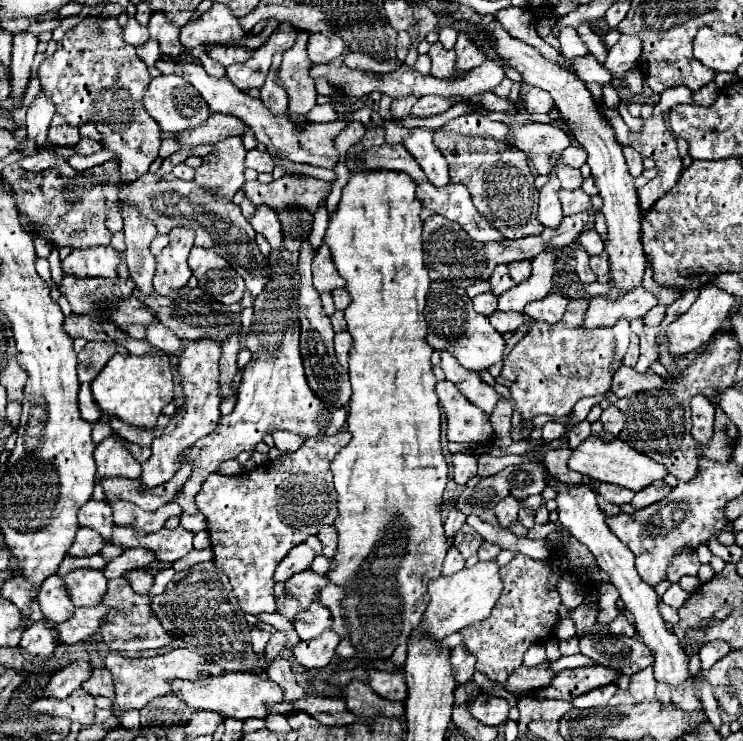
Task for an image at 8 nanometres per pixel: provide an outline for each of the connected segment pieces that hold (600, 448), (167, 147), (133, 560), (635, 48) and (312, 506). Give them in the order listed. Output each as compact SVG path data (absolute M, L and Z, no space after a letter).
M600 432L596 436L588 436L576 450L572 450L570 468L574 468L574 472L580 472L584 476L590 476L594 480L600 482L610 482L610 484L618 484L624 488L630 488L634 492L650 486L656 480L664 480L668 476L668 468L662 462L656 462L652 458L648 458L642 452L636 452L634 448L630 448L626 442L618 440L616 436L608 434L608 432Z
M164 132L162 138L164 138L164 140L162 140L162 148L160 148L160 156L162 156L162 158L166 158L166 156L170 156L170 154L174 154L174 152L178 152L178 150L182 148L182 146L178 144L178 140L174 140L174 138L176 138L174 134L166 134L166 132Z
M128 548L122 552L122 556L110 560L104 572L106 572L106 578L118 578L122 576L122 572L144 568L150 562L154 562L154 552L146 552L146 548Z
M622 36L610 50L606 56L606 62L602 64L612 76L620 78L624 76L626 70L634 68L638 64L640 58L640 48L642 48L642 40L638 40L636 36Z
M342 430L334 436L326 436L322 440L310 438L296 452L282 454L276 460L268 460L250 472L242 472L236 476L224 476L214 472L212 476L206 476L206 482L202 482L202 488L196 496L196 506L206 516L208 522L214 562L228 576L234 596L238 598L238 604L244 612L248 614L274 612L276 604L274 604L272 576L276 566L282 562L282 558L288 554L290 548L302 544L308 536L316 534L324 524L332 524L336 520L338 510L334 508L332 472L326 472L326 466L330 466L336 452L344 448L350 442L350 438L352 436L348 430Z

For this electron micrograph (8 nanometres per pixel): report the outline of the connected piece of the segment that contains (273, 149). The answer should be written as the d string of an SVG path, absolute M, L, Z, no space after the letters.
M158 60L156 68L162 74L178 74L182 76L186 82L194 84L194 88L198 88L200 96L206 100L206 104L210 106L212 112L218 114L230 114L240 118L246 128L250 128L256 136L258 142L262 142L264 146L268 146L268 152L272 156L280 156L286 158L290 162L308 162L314 166L322 166L322 168L334 168L334 164L338 162L338 152L332 146L334 136L346 126L346 122L328 122L328 124L306 124L302 128L296 128L288 118L276 118L258 98L252 98L248 94L244 94L242 90L234 88L234 84L230 84L230 80L220 78L212 78L206 74L206 70L200 64L176 64L176 62L166 62L166 60Z

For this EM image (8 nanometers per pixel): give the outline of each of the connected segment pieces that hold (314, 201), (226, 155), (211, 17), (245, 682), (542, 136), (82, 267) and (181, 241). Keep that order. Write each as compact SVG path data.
M284 174L270 184L262 184L258 180L244 184L244 196L254 204L266 204L276 212L288 208L306 208L314 212L318 204L328 196L330 182L316 180L312 176L302 174Z
M240 136L214 144L214 152L196 168L194 182L200 186L216 186L216 198L232 200L244 184L244 156L246 148Z
M214 2L212 8L198 20L180 28L180 42L184 48L194 48L196 42L238 46L238 42L244 38L248 38L248 32L242 30L238 18L232 16L228 6L218 2Z
M224 672L222 676L212 676L208 682L190 682L190 680L174 680L172 694L182 696L184 702L194 710L214 710L226 718L248 720L248 718L264 718L266 706L282 702L282 688L272 680L262 680L252 672Z
M528 122L524 126L514 124L512 132L508 134L508 140L518 150L530 154L560 154L572 144L572 138L564 128L556 124L538 122Z
M94 246L88 250L72 250L62 260L62 272L74 274L80 278L86 276L104 276L114 278L118 276L118 264L120 264L120 252L116 252L112 246Z
M172 228L170 244L156 256L156 274L154 290L162 296L168 296L174 290L186 286L192 276L188 266L188 254L194 244L194 230Z

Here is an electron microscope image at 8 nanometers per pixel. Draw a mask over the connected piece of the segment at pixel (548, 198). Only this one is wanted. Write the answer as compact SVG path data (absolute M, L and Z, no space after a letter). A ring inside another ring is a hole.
M554 170L548 172L548 182L540 188L540 208L538 208L538 220L544 226L556 228L562 220L562 206L558 200L558 192L560 192L560 180L556 176Z

